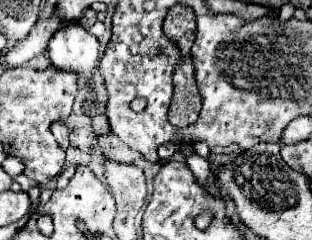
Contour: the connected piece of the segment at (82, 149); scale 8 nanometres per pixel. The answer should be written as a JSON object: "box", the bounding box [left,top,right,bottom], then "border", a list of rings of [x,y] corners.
{"box":[66,78,120,164],"border":[[[80,78],[80,94],[74,102],[74,110],[66,120],[66,126],[70,128],[70,148],[68,148],[68,164],[90,164],[92,154],[106,154],[114,160],[120,160],[120,142],[114,134],[106,138],[98,138],[92,132],[92,124],[88,114],[82,110],[82,98],[84,98],[84,88],[86,82]]]}

